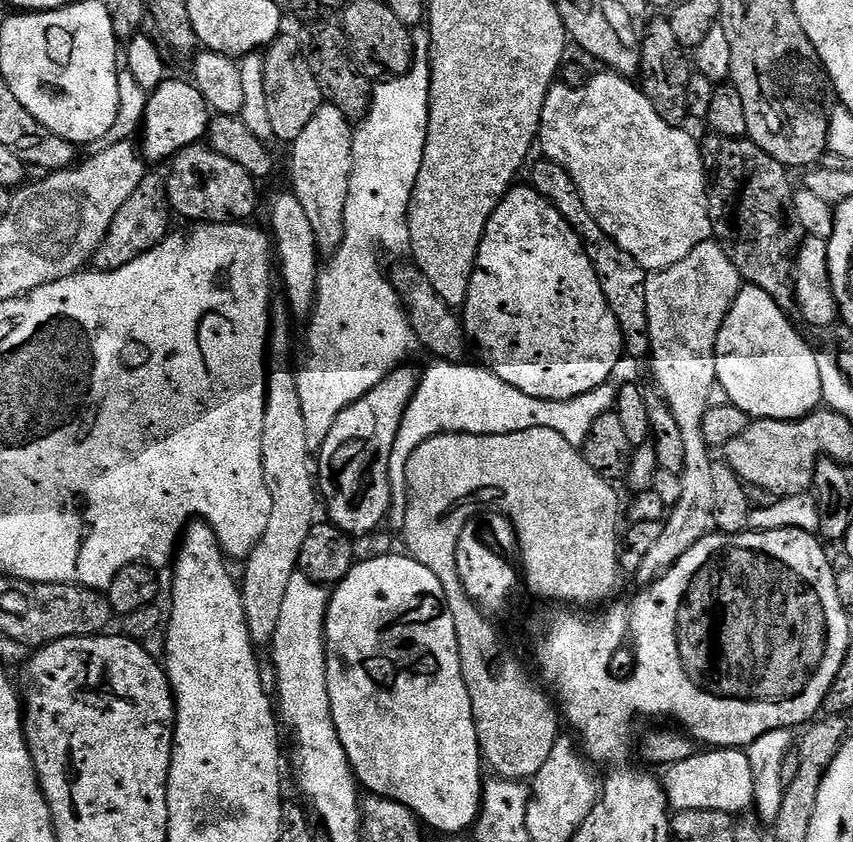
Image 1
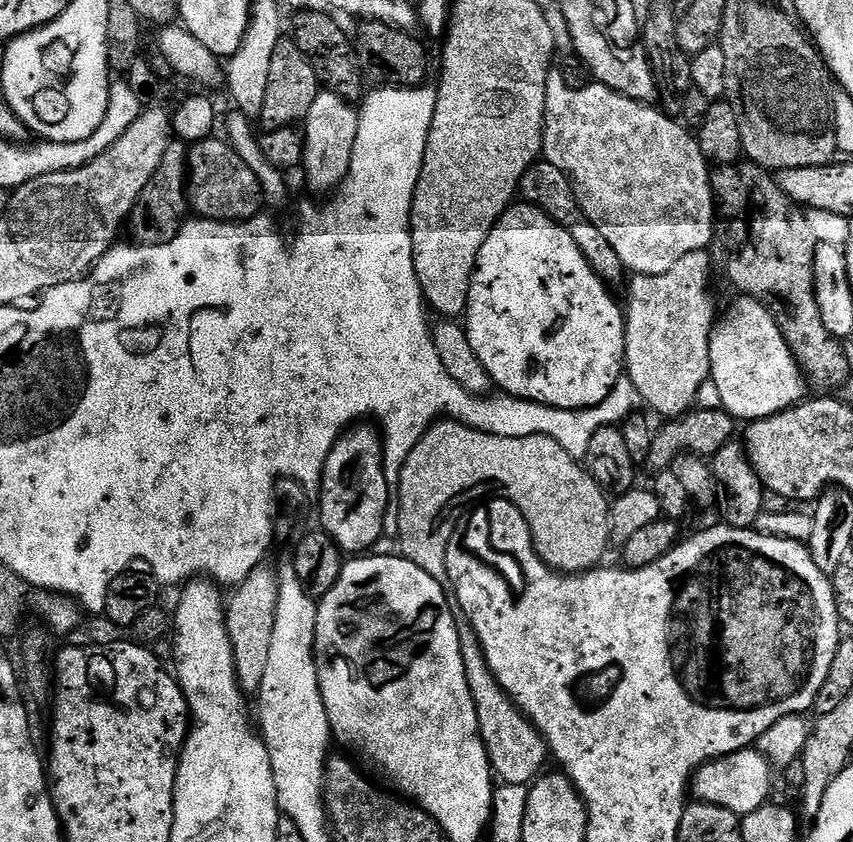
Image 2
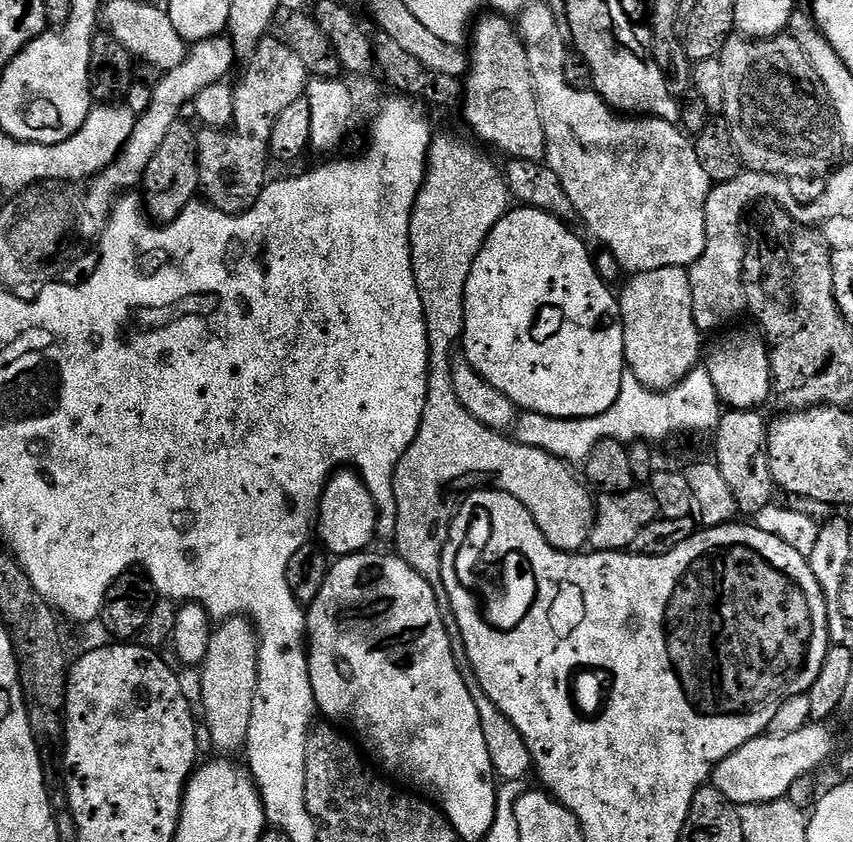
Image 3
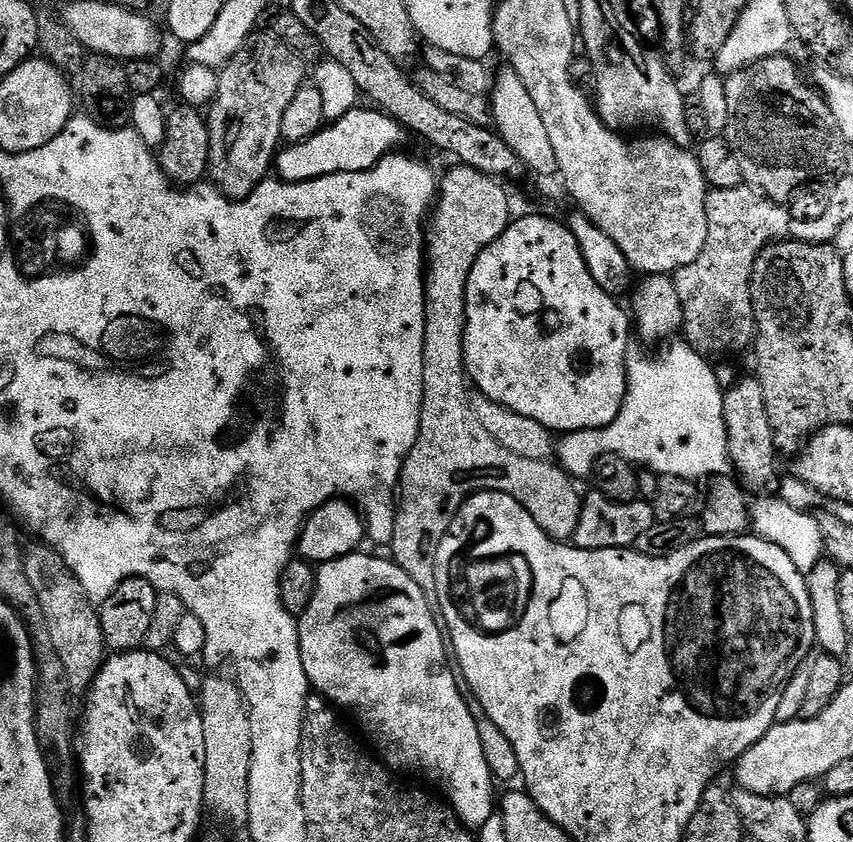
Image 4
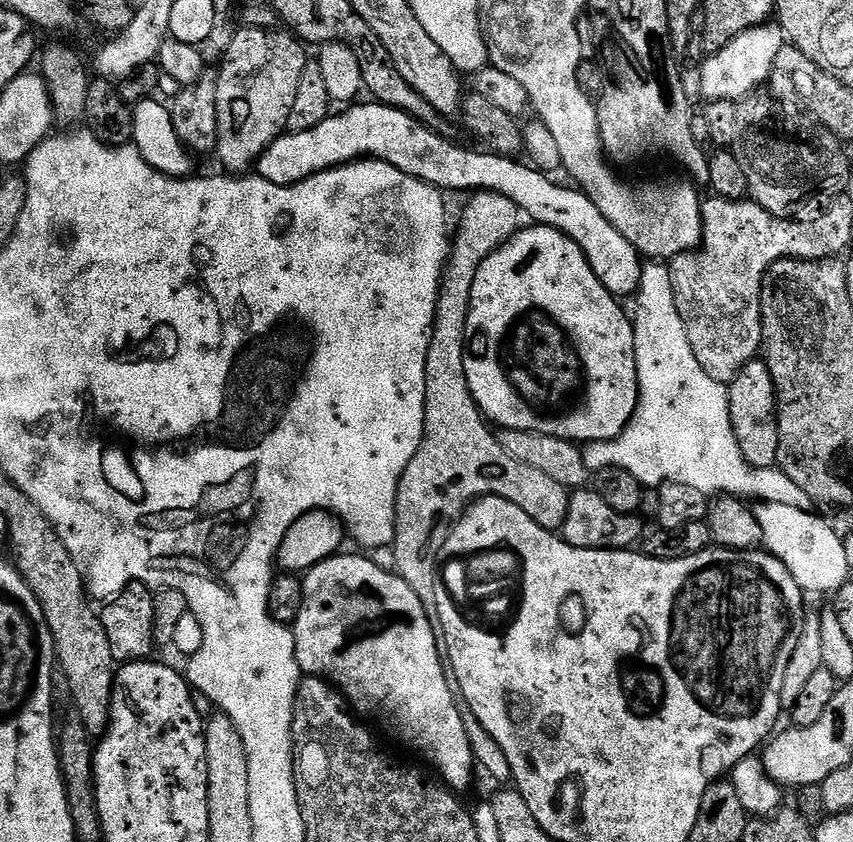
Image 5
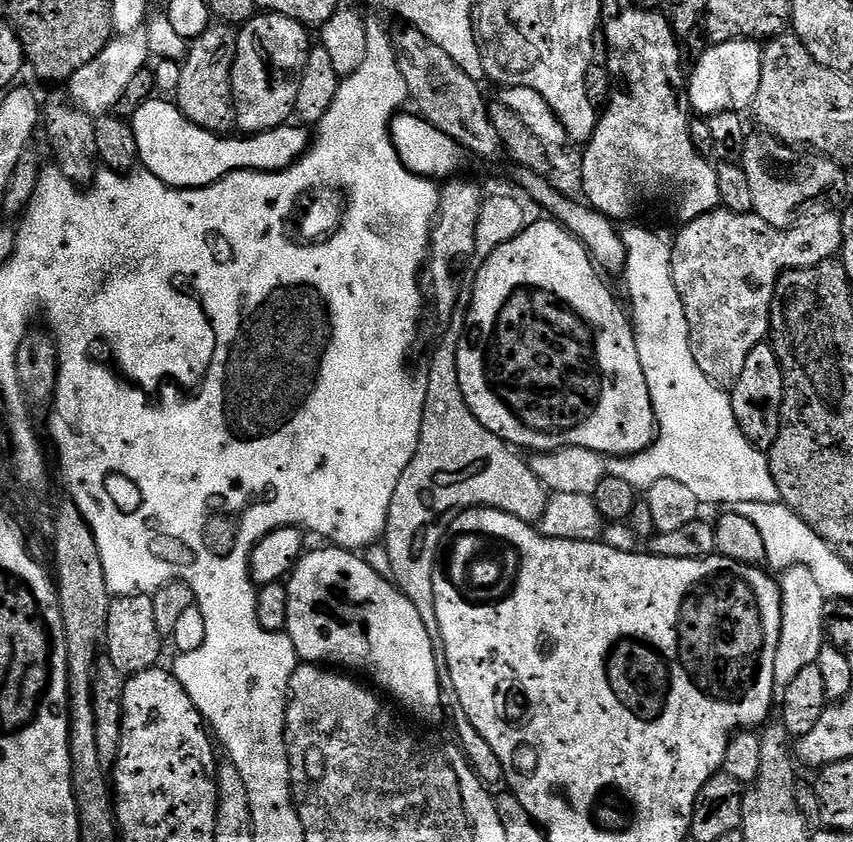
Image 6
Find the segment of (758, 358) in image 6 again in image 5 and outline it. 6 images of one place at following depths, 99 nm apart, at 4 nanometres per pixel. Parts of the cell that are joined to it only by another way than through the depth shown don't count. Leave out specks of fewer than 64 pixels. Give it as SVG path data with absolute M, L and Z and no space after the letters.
M757 358L746 362L742 370L738 370L732 383L727 385L728 409L730 410L730 422L734 426L734 438L738 438L738 450L742 450L742 458L751 468L777 467L778 458L778 422L776 421L776 387L774 378L770 378L770 370L764 365L763 359Z

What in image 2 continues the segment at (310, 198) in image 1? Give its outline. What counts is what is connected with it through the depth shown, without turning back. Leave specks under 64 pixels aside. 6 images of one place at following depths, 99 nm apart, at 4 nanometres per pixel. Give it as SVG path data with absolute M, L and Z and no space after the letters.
M327 90L317 91L314 106L303 121L304 162L302 173L316 192L331 193L340 187L354 154L354 138L358 138L358 112L347 100Z

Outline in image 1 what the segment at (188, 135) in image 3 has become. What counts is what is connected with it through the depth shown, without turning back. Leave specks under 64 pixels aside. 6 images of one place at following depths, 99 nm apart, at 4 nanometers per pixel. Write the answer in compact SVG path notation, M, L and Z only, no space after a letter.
M145 171L142 182L130 198L126 198L126 206L118 210L106 238L102 238L102 246L96 251L94 264L99 271L113 272L122 270L122 266L130 266L134 258L142 258L150 250L164 243L170 235L174 213L172 205L168 203L168 172Z

